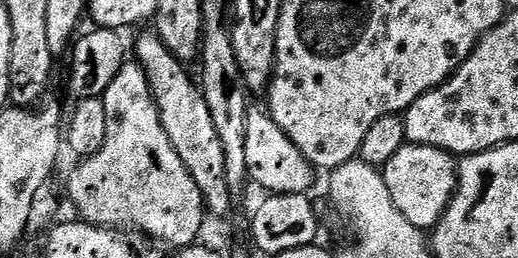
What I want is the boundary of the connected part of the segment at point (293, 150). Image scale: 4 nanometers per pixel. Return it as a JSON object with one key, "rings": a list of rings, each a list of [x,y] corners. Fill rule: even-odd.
{"rings":[[[249,106],[246,123],[246,165],[249,180],[269,194],[302,194],[312,191],[317,172],[309,159],[276,123],[267,110]]]}

